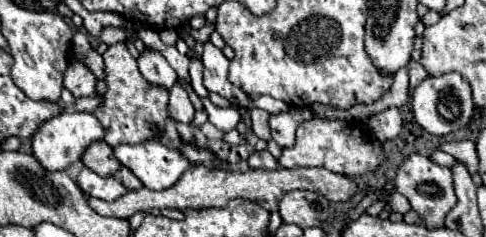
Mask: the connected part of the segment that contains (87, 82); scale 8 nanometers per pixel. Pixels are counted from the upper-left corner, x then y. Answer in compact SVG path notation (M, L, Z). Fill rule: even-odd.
M77 59L71 61L71 65L65 71L65 89L71 91L73 97L93 97L95 95L95 75Z

